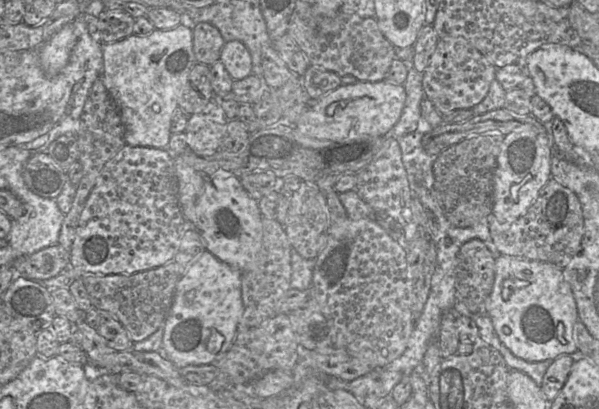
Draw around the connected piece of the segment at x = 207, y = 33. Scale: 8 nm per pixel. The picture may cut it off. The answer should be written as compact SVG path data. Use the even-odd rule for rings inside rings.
M199 22L193 25L192 34L196 61L208 66L218 61L225 43L219 30L207 22Z

